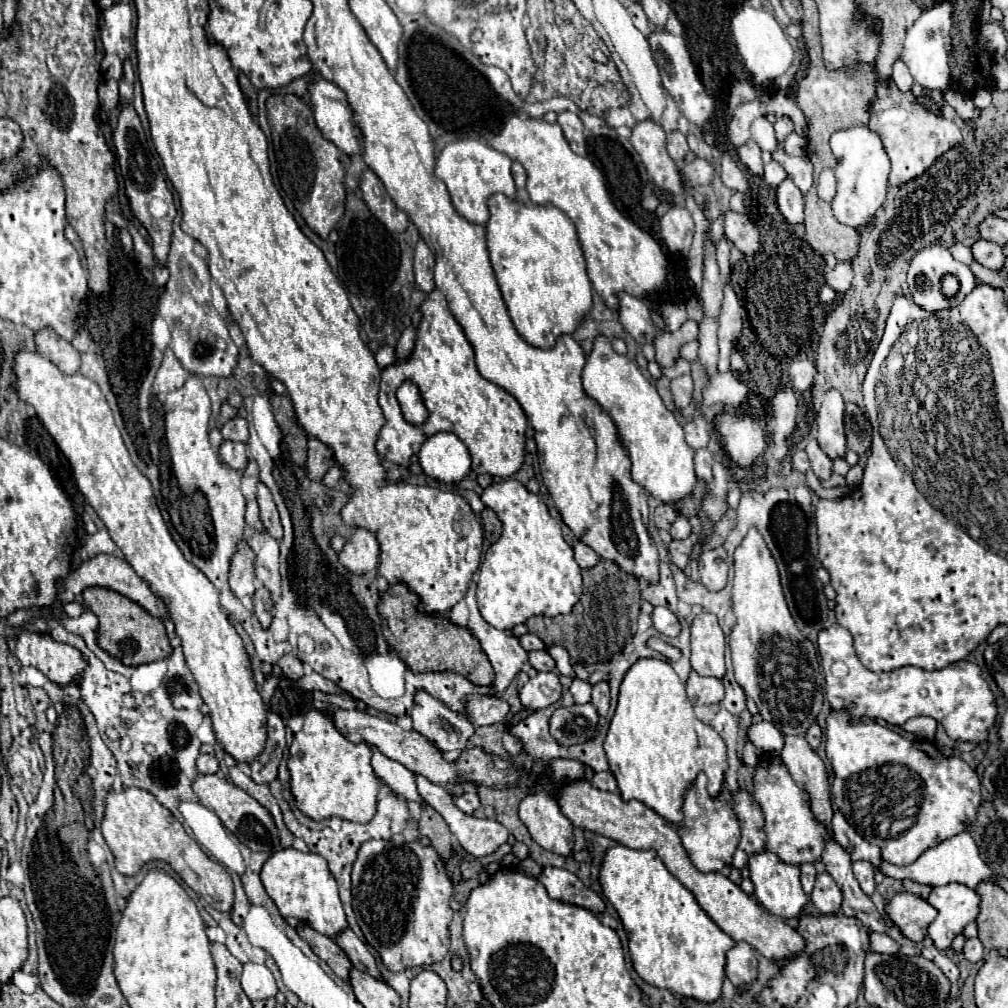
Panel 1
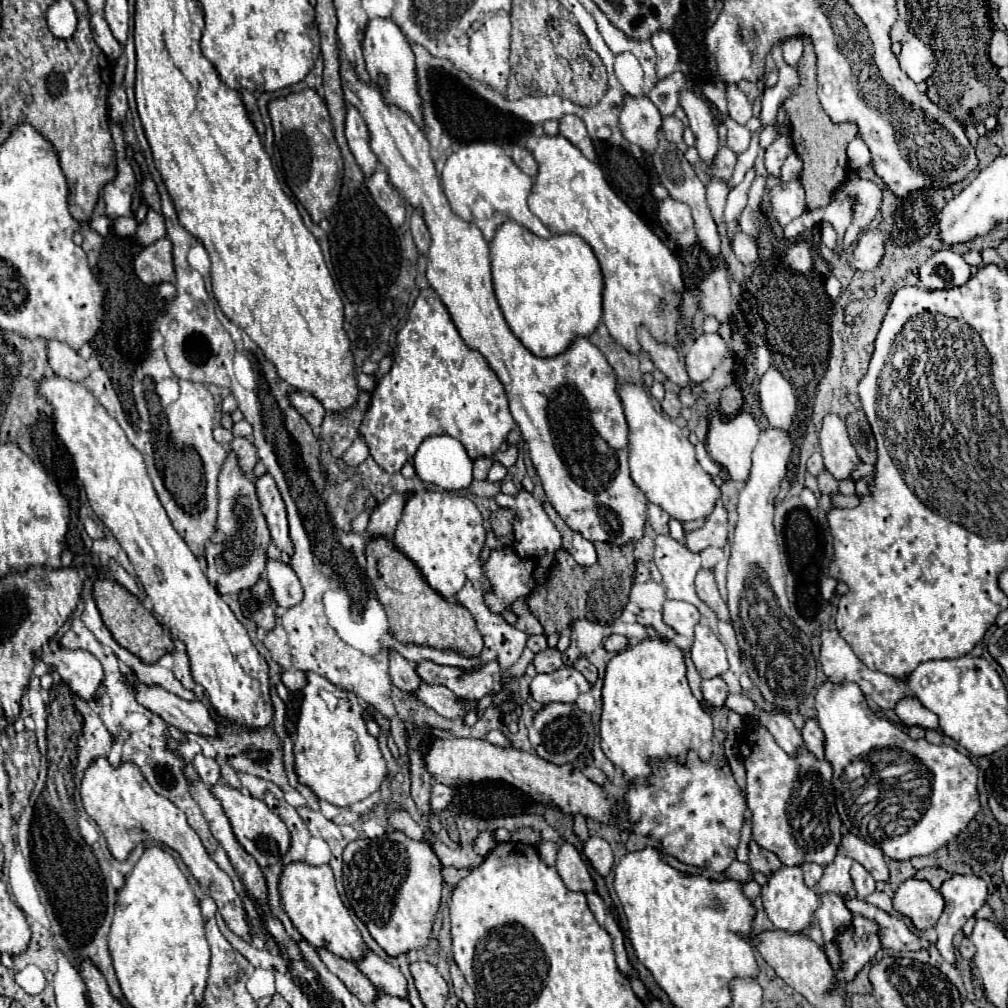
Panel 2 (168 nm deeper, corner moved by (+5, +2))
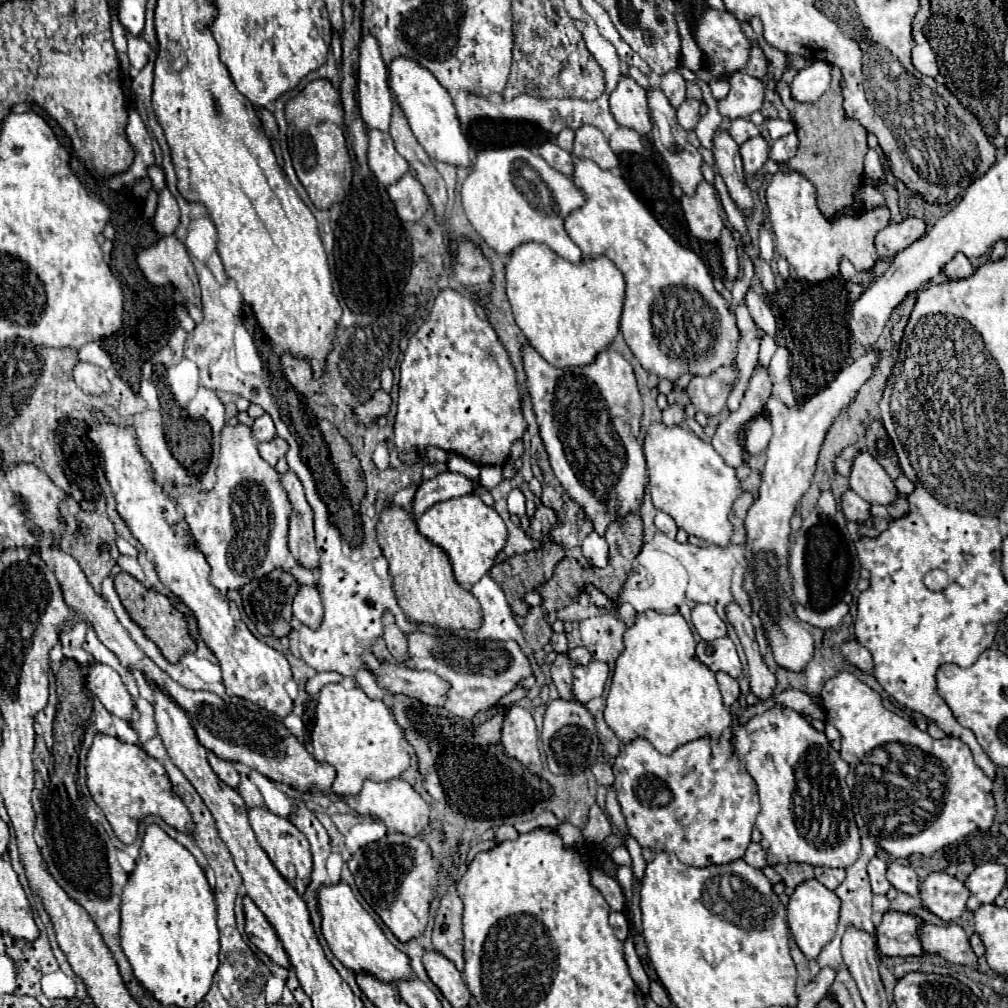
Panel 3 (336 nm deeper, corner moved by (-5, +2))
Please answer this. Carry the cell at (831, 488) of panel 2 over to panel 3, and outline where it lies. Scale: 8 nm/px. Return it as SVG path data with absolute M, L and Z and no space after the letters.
M850 488L842 494L842 512L852 522L866 522L866 524L870 524L870 504L866 500L862 500Z

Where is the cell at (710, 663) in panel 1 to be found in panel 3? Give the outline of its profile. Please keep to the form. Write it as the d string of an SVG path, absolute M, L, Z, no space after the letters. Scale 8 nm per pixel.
M728 636L712 642L702 640L696 646L696 658L712 672L726 672L732 678L738 678L742 674L742 664L736 654L736 646Z

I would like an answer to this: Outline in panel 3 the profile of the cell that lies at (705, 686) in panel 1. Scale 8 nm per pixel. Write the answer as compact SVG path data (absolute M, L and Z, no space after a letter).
M716 672L716 682L718 682L720 694L722 694L724 706L732 706L732 704L736 702L736 698L740 696L738 680L730 678L730 676L728 676L728 674L724 674L724 672Z

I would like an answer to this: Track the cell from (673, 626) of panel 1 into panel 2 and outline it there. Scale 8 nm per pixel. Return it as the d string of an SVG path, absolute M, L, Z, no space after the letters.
M670 600L664 604L664 622L686 638L694 636L694 626L700 620L702 620L702 614L698 612L696 606L688 604L688 602L672 602Z

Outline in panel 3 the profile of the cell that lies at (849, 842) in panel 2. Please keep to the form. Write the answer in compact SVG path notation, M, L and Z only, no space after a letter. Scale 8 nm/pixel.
M890 862L888 870L886 870L886 878L898 892L918 896L918 876L916 876L916 872L912 868Z

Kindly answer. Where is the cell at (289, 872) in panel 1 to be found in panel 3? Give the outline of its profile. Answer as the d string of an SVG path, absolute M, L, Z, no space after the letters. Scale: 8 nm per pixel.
M346 882L318 886L318 912L322 916L322 934L332 954L352 972L366 972L382 982L406 980L412 976L408 956L396 950L384 936L374 918L362 908Z

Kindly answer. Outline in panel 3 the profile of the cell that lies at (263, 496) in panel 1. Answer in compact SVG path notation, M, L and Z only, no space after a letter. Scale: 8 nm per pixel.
M286 472L282 476L282 488L290 500L292 516L288 530L288 548L296 562L304 568L316 568L318 552L314 544L314 524L312 524L312 508L306 502L304 488L294 472Z

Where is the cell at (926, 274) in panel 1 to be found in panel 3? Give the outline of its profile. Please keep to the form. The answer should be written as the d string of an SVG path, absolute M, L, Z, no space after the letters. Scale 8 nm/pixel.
M956 254L946 266L944 266L944 274L950 280L962 280L962 278L970 278L976 272L976 268L972 266L972 262L964 256L964 254Z

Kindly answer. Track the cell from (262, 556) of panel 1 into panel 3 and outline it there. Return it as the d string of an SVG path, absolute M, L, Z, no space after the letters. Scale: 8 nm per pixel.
M300 584L298 592L294 596L294 616L308 624L310 628L316 628L322 620L322 604L320 604L320 594L316 586Z

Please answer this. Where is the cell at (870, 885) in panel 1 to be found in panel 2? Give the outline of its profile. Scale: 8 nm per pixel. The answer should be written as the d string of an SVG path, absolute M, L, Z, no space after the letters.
M854 862L852 864L850 874L852 874L852 880L854 880L854 888L856 888L858 898L866 898L868 894L872 894L876 890L874 878L868 874L868 870L860 862Z

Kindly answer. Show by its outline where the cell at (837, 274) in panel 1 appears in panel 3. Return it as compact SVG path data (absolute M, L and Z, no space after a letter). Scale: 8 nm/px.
M906 218L898 224L888 224L876 234L876 252L878 258L894 258L898 252L908 248L926 232L926 224L918 218Z

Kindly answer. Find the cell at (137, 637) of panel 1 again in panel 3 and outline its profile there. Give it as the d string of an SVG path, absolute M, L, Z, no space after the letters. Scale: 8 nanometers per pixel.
M120 572L116 578L114 578L114 588L120 596L120 602L122 606L126 608L126 612L130 614L130 618L144 630L144 634L160 648L160 652L164 654L164 658L168 662L178 662L184 654L188 652L194 652L196 650L196 644L194 640L190 638L188 634L188 628L186 628L186 620L184 616L174 610L174 606L170 604L170 600L154 590L148 590L144 588L138 580L134 580L130 574L126 572Z

